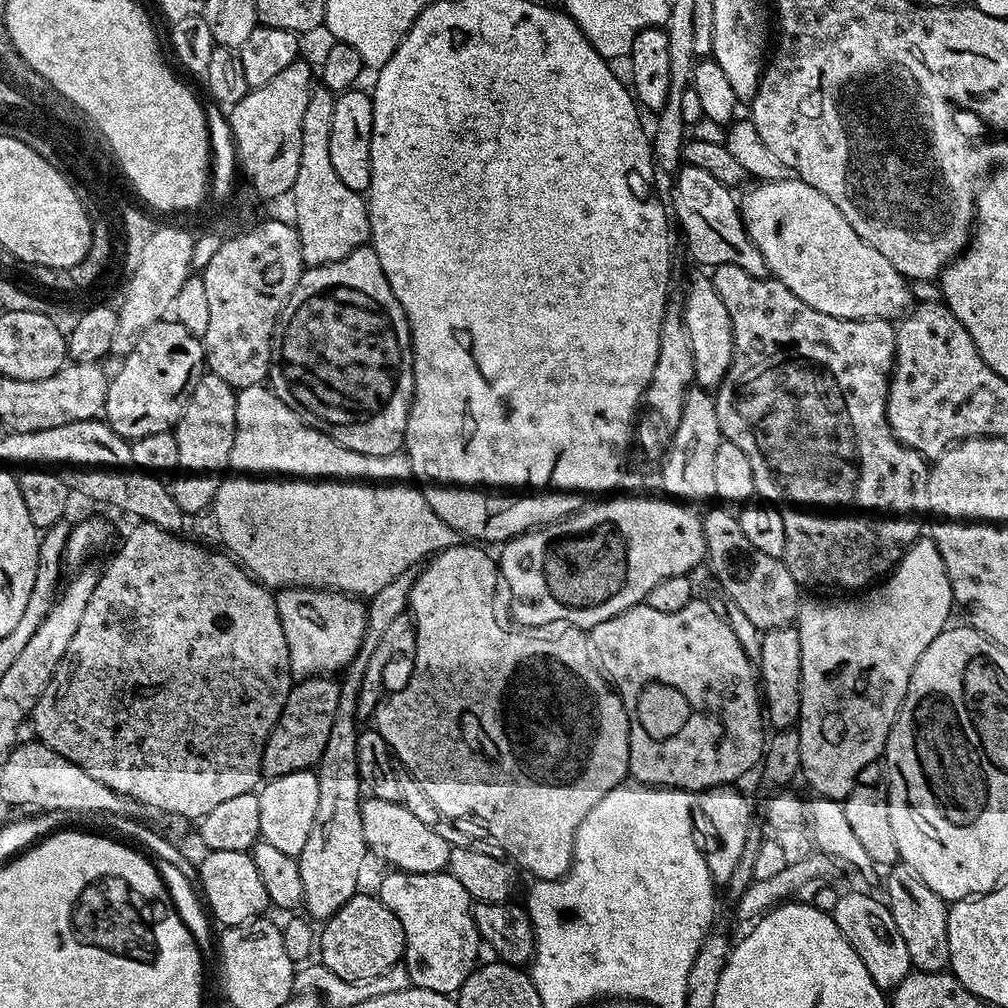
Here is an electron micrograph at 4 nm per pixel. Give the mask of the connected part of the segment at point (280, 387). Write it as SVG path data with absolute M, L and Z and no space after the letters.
M370 246L354 250L344 260L323 264L317 268L305 267L300 273L300 281L294 286L286 306L282 310L278 321L278 343L274 348L275 356L270 369L270 387L290 410L298 415L319 432L324 432L334 442L354 450L358 454L367 456L389 456L400 452L404 447L404 435L406 434L406 422L412 405L414 394L414 370L412 369L412 332L408 329L408 319L402 310L402 306L394 298L390 290L390 282L386 274L382 274L382 262L378 262L378 254Z

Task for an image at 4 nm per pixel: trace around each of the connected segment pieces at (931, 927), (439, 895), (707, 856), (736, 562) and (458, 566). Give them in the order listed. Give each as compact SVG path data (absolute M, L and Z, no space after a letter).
M897 862L887 869L888 896L886 903L894 918L894 926L906 941L906 950L910 950L910 962L917 972L942 972L948 968L950 942L948 941L949 905L910 866Z
M390 870L386 874L376 889L376 895L388 910L394 911L395 917L402 923L405 943L402 964L407 970L409 983L413 987L434 990L435 993L444 995L457 993L464 985L466 978L476 970L480 960L478 954L480 948L482 949L477 924L473 920L474 901L472 897L446 870L430 874Z
M719 784L716 788L704 788L694 796L695 811L699 819L700 816L704 819L701 824L700 821L698 824L699 831L702 833L704 861L712 875L712 883L716 886L728 885L739 859L746 850L748 836L754 830L752 804L738 789L739 787L730 784Z
M719 507L702 516L704 537L708 543L706 564L712 567L713 578L720 583L727 599L737 605L759 630L789 627L800 610L801 585L797 584L781 557L762 554L758 546L750 543L750 538L742 534L740 518L735 511Z
M461 542L454 545L453 548L447 548L444 552L437 552L435 556L431 557L431 559L420 568L420 576L414 582L412 593L408 599L412 623L416 626L416 651L414 653L414 659L416 659L416 661L412 664L412 677L405 682L404 688L398 689L389 700L387 697L387 699L377 707L374 713L374 721L376 720L374 728L375 731L382 734L382 738L388 743L389 748L392 749L393 757L395 757L403 767L404 764L408 767L407 771L418 781L420 788L426 794L426 798L430 798L430 802L434 802L434 806L439 810L441 816L453 822L463 821L463 816L473 816L474 819L481 820L481 822L484 823L485 830L488 831L485 833L487 833L491 839L495 840L497 844L502 846L505 857L511 860L513 864L519 866L523 871L525 868L526 871L533 872L533 877L535 877L536 880L558 880L561 876L568 873L568 868L572 865L574 834L578 830L578 826L582 826L582 818L586 818L586 814L590 814L590 810L594 810L594 806L598 806L598 802L602 802L602 798L606 798L606 794L610 794L610 790L614 790L619 784L625 783L626 777L629 775L628 755L630 754L630 742L628 741L628 719L626 718L626 710L624 709L624 704L620 701L619 695L614 691L613 685L602 675L601 669L594 659L594 653L590 647L590 636L585 629L568 626L563 630L557 631L560 632L557 636L548 636L543 640L543 638L540 637L543 635L529 634L524 630L516 630L520 632L511 632L510 629L503 628L503 626L500 625L500 620L496 617L498 564L494 559L493 553L491 556L487 551L491 552L487 547L477 546L472 542Z

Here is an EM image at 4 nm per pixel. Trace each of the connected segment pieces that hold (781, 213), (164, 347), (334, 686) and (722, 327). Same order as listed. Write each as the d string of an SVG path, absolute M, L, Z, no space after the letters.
M799 178L753 185L738 200L744 229L754 246L758 246L765 269L802 298L806 306L847 320L896 322L909 311L913 303L909 281L874 246L858 238L854 226L842 218L842 210L826 194Z
M175 318L159 320L157 324L147 328L134 342L130 354L126 354L119 364L116 376L114 372L108 381L102 416L122 439L129 442L146 438L146 434L173 431L186 410L186 402L190 402L190 394L194 394L194 386L198 386L198 382L206 374L201 337L190 334L190 330L186 330L186 326L182 326Z
M328 674L310 676L307 680L293 683L286 706L282 706L282 714L264 747L260 771L265 777L307 772L319 763L326 740L330 738L339 690L339 683Z
M711 275L692 276L688 280L688 293L682 299L684 309L684 325L690 338L690 350L694 358L695 383L699 387L715 390L732 365L734 356L734 330L730 322L730 310L726 310L722 298L718 298L718 290L714 290Z

